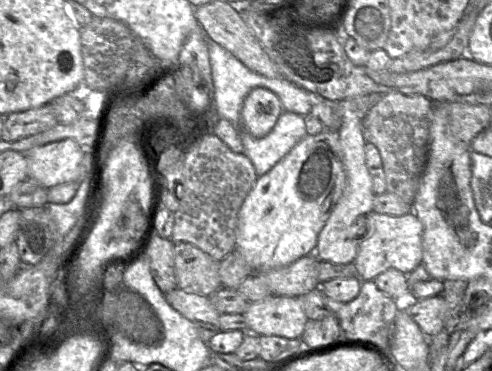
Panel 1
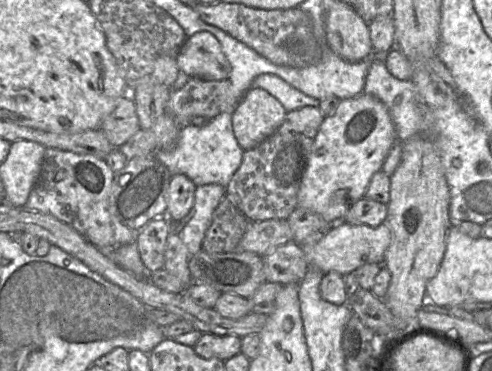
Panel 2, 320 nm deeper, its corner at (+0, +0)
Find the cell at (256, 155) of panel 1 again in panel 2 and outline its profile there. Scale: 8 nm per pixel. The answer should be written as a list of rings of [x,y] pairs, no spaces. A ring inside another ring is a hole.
[[[261,74],[256,77],[251,87],[266,90],[285,108],[286,113],[305,106],[319,107],[320,101],[297,90],[274,74]]]

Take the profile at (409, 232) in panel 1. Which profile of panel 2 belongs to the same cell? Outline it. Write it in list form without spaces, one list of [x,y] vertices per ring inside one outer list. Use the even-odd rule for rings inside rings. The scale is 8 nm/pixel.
[[[344,223],[331,229],[316,244],[302,247],[307,258],[307,271],[310,265],[323,274],[337,272],[346,276],[365,264],[383,264],[391,240],[391,231],[384,223],[377,227]]]

